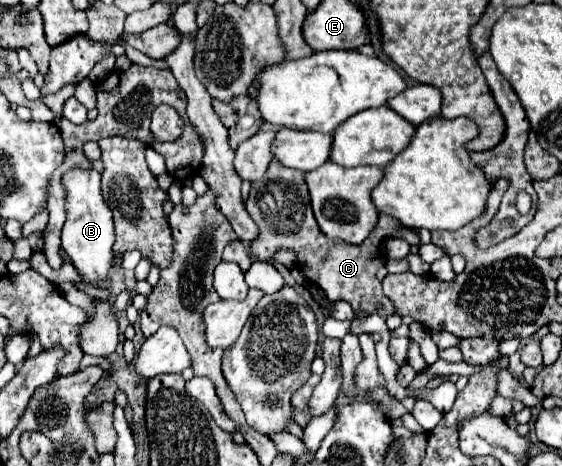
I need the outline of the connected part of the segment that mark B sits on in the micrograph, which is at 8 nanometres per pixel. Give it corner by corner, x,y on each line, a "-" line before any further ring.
70,168
62,176
64,184
64,208
66,208
66,222
62,228
62,248
72,258
74,268
84,278
86,286
98,286
108,278
108,270
112,268
114,254
114,224
112,224
112,212
106,206
102,192
100,192
100,174
90,168

